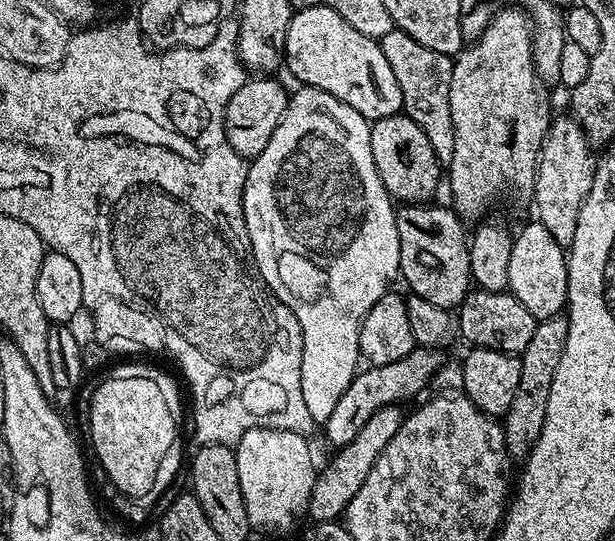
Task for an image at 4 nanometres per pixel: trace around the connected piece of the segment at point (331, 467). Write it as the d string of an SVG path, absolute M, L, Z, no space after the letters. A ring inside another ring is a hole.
M391 403L371 414L371 419L363 425L354 440L334 450L333 460L316 472L314 487L311 489L307 515L310 520L319 523L332 523L340 520L345 514L347 505L359 489L363 489L363 481L367 481L367 473L371 473L371 465L387 449L387 441L399 433L401 424L405 422L406 412L398 404Z

